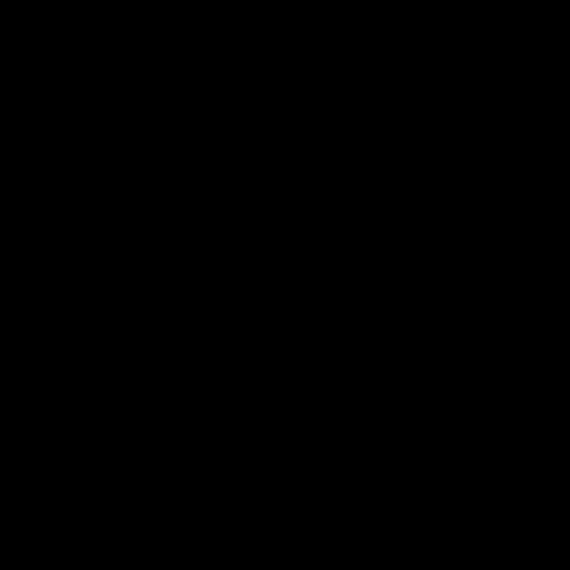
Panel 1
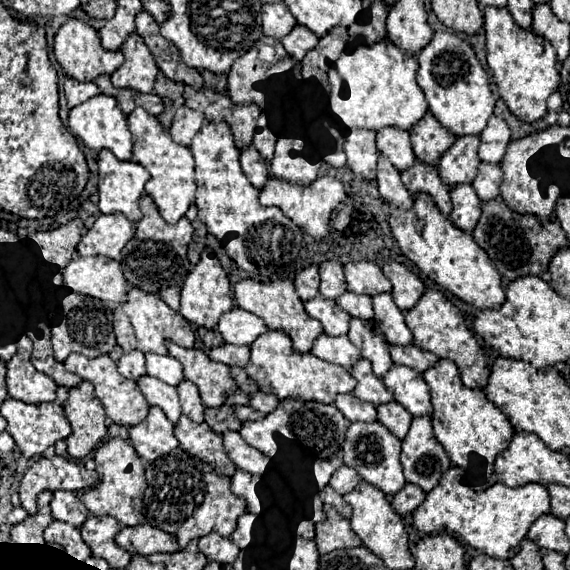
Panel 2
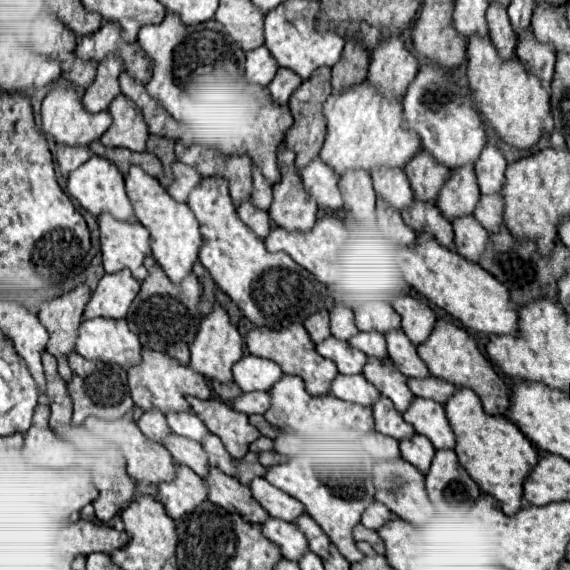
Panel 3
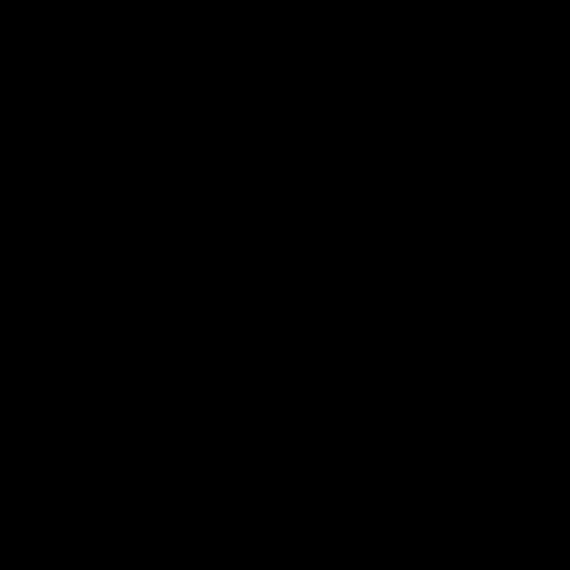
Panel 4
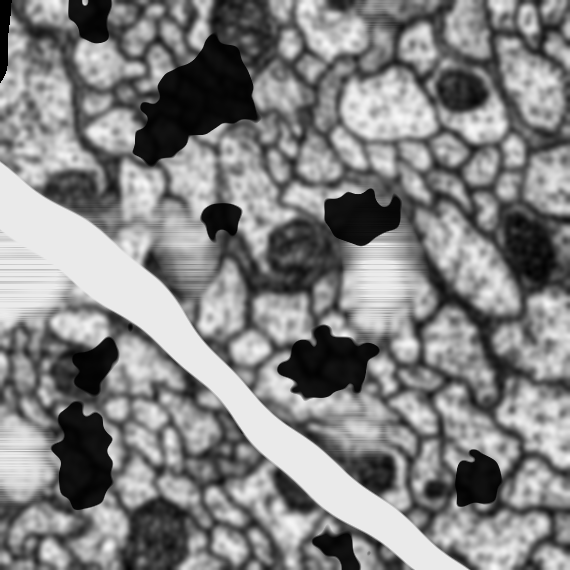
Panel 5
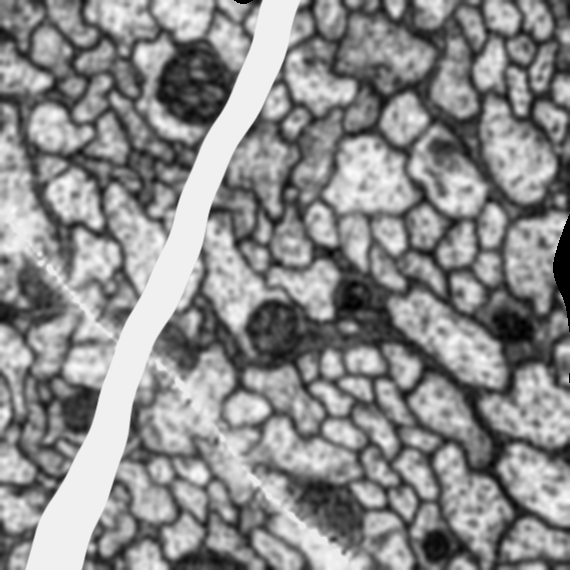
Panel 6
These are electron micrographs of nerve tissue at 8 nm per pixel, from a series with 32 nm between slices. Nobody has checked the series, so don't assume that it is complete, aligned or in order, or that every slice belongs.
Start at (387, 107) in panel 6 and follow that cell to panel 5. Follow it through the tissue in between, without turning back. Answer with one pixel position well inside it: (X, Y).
(417, 48)

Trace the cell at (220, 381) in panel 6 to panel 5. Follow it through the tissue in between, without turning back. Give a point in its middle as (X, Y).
(223, 310)

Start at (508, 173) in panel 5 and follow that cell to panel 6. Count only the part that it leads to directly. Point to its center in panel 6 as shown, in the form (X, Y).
(489, 267)

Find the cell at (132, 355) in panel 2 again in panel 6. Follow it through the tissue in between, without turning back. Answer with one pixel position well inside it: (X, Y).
(159, 468)

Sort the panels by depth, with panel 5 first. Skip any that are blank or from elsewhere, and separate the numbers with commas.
5, 2, 3, 6

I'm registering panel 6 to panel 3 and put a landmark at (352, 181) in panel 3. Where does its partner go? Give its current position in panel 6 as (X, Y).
(351, 221)

